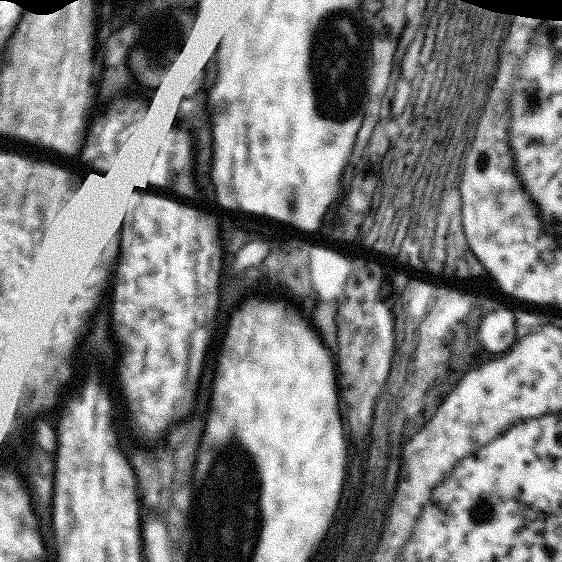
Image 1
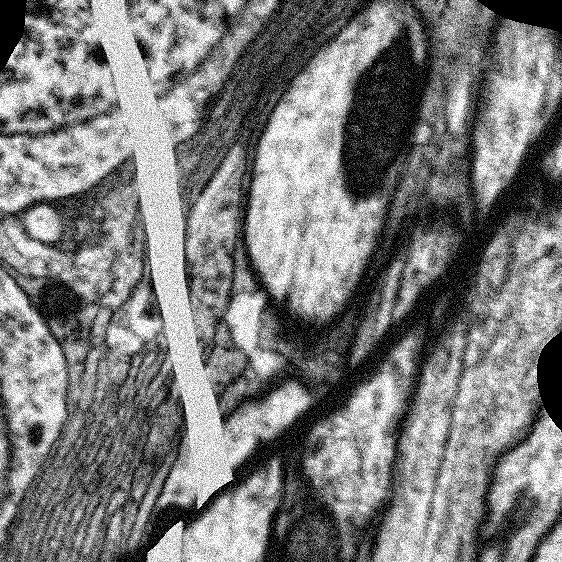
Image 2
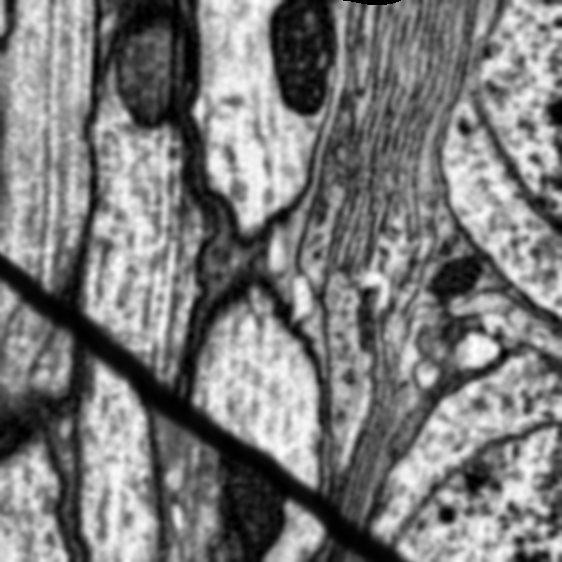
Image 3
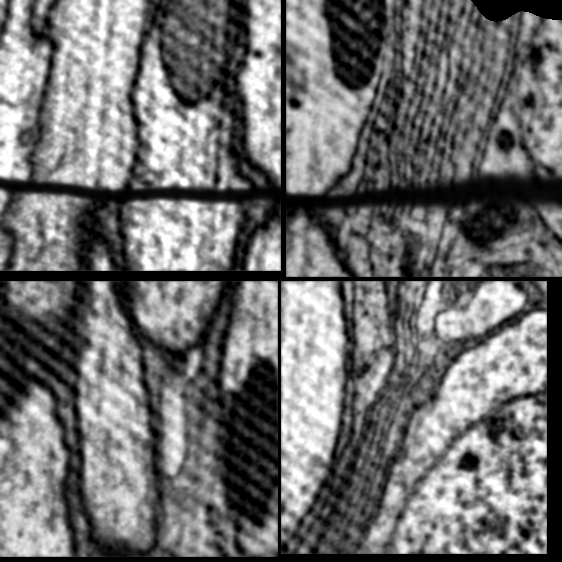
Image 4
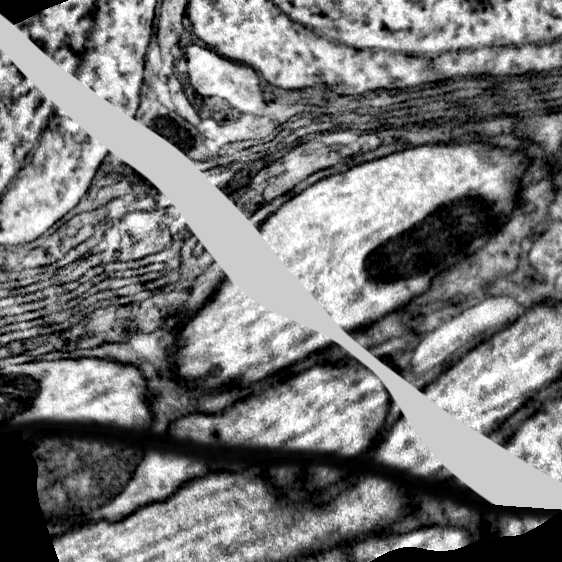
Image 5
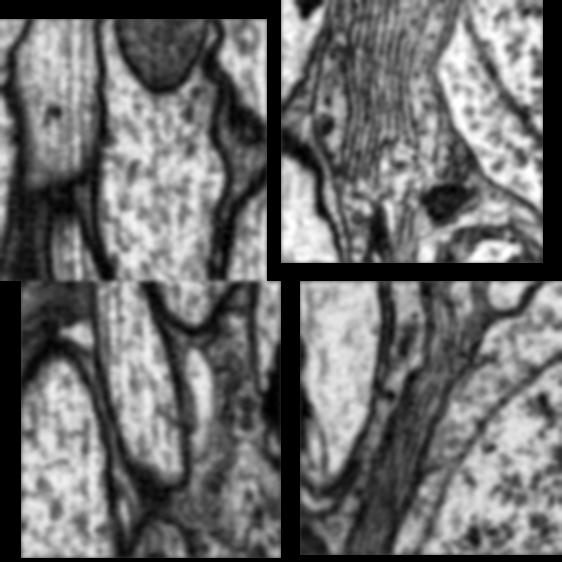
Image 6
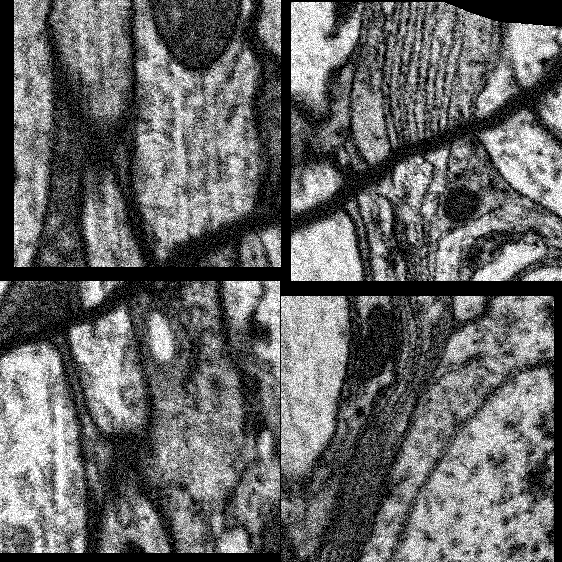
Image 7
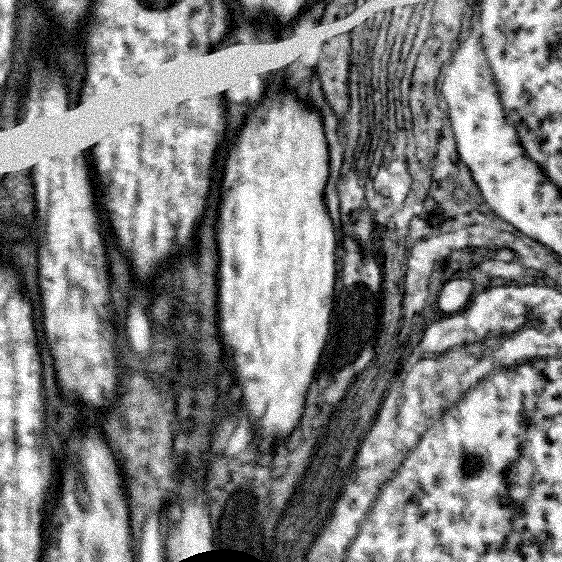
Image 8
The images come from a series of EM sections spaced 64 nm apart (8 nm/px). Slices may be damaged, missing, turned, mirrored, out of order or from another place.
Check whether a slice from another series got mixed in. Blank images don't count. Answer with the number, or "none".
none

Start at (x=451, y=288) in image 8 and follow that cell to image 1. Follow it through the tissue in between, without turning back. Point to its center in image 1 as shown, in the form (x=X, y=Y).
(x=497, y=333)

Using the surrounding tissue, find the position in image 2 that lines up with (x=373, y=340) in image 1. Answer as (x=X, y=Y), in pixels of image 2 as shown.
(x=205, y=238)

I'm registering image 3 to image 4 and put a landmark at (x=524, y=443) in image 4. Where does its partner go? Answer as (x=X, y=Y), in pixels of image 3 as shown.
(x=503, y=490)

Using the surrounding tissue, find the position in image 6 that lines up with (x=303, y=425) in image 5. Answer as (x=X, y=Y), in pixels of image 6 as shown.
(x=165, y=276)

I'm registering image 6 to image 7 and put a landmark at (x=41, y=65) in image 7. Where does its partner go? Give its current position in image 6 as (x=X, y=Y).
(x=8, y=91)

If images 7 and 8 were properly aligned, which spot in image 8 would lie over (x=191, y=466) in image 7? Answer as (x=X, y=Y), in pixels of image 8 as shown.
(x=156, y=464)

